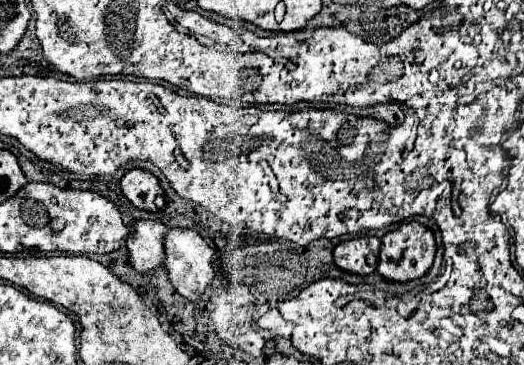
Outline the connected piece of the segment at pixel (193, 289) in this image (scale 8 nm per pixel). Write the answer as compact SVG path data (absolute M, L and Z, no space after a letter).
M175 228L167 234L165 238L165 268L169 272L169 280L171 284L175 286L175 290L191 300L191 302L199 302L201 294L205 290L211 288L213 284L213 278L215 278L215 270L211 266L211 256L213 256L213 250L207 246L207 242L193 230L181 230L181 228Z

